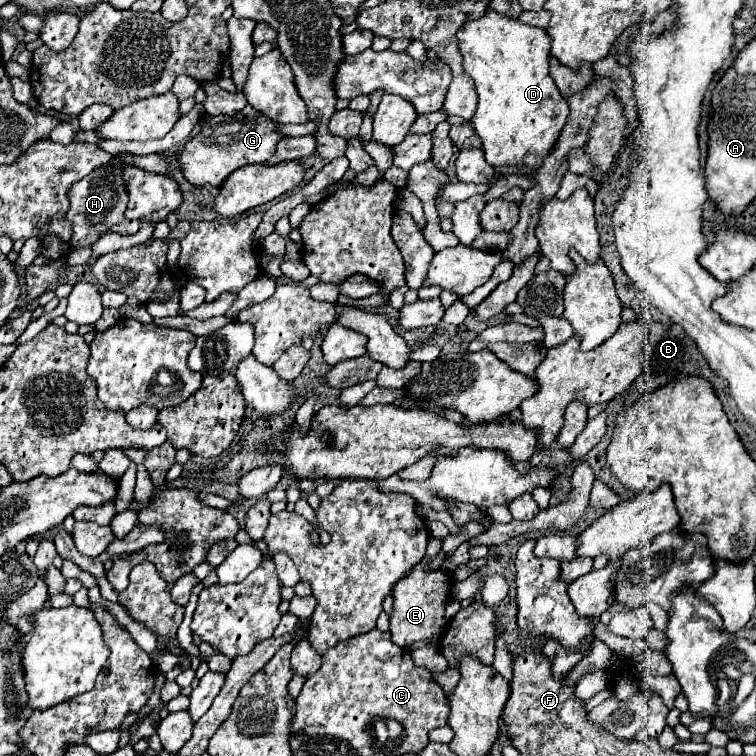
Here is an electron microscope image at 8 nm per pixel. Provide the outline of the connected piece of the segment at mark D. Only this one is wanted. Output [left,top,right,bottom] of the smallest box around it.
[458,10,570,178]

